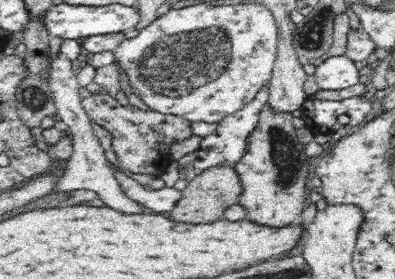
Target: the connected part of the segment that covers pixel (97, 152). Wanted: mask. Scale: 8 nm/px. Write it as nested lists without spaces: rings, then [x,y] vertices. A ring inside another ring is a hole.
[[[60,53],[52,59],[47,82],[52,90],[55,108],[58,117],[60,117],[59,120],[68,125],[69,133],[72,134],[74,151],[72,157],[67,160],[63,177],[59,179],[52,193],[71,192],[80,189],[92,190],[98,194],[98,198],[110,209],[116,209],[120,213],[144,213],[144,207],[124,194],[119,182],[113,175],[109,161],[106,160],[104,148],[96,134],[92,132],[92,122],[83,108],[82,97],[80,97],[80,84],[78,84],[76,77],[70,59],[63,57]]]

